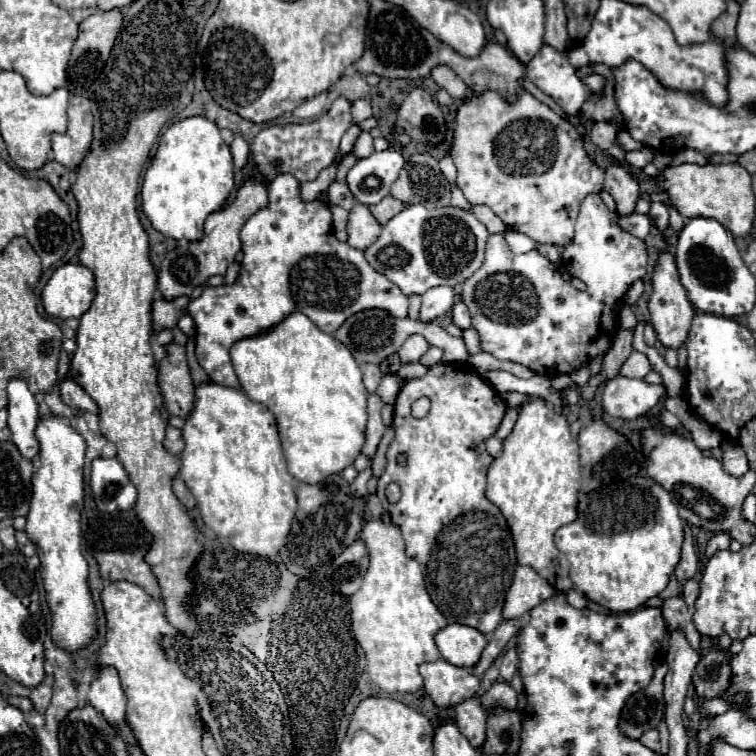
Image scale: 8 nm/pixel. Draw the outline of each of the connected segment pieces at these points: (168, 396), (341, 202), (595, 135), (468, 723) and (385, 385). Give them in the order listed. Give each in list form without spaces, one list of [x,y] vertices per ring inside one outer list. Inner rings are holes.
[[[171,343],[167,347],[169,355],[157,363],[159,369],[159,387],[165,399],[165,407],[171,415],[189,417],[193,411],[193,381],[189,375],[185,347]]]
[[[335,181],[335,183],[331,183],[331,187],[329,187],[327,191],[329,191],[329,197],[331,197],[331,203],[343,207],[345,211],[349,211],[349,209],[357,203],[355,197],[351,195],[351,191],[349,191],[349,187],[347,187],[345,183]]]
[[[595,121],[591,127],[591,141],[611,159],[617,163],[625,163],[625,149],[617,143],[619,129],[615,125],[609,125],[609,121]]]
[[[467,699],[455,707],[455,721],[459,731],[469,739],[475,749],[481,749],[485,743],[485,725],[487,725],[487,711],[481,709],[479,701]]]
[[[387,373],[387,375],[383,375],[379,387],[375,389],[375,395],[377,395],[383,403],[393,405],[393,403],[395,403],[395,397],[397,397],[397,393],[399,393],[401,381],[403,381],[403,379],[401,379],[397,373]]]

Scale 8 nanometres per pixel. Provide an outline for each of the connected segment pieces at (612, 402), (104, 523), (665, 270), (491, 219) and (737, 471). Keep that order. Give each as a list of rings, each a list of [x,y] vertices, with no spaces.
[[[615,377],[611,381],[611,393],[605,393],[603,397],[603,407],[611,407],[605,409],[611,417],[633,421],[651,411],[661,399],[665,399],[665,395],[667,391],[663,385],[651,385],[643,379]]]
[[[129,509],[129,515],[127,511],[117,511],[117,513],[99,511],[93,517],[89,517],[87,527],[89,529],[85,533],[85,545],[87,545],[87,551],[97,559],[101,567],[101,575],[111,581],[129,581],[129,583],[141,585],[151,597],[161,601],[159,583],[151,567],[145,563],[145,553],[153,543],[153,535],[143,529],[135,511]]]
[[[665,251],[665,253],[659,253],[657,257],[657,263],[653,267],[653,275],[651,275],[651,283],[653,283],[653,291],[651,291],[651,297],[649,297],[649,313],[651,313],[651,323],[659,335],[659,341],[665,345],[665,347],[671,347],[671,349],[677,349],[679,345],[683,345],[687,341],[687,333],[689,333],[689,327],[691,327],[691,321],[693,321],[693,307],[687,299],[687,291],[685,287],[681,285],[679,281],[679,273],[677,273],[677,265],[675,265],[675,257]]]
[[[473,205],[471,213],[489,229],[489,233],[503,233],[509,229],[487,205]]]
[[[723,441],[721,449],[723,449],[723,461],[721,461],[723,469],[735,477],[743,477],[749,471],[743,447],[737,441]]]

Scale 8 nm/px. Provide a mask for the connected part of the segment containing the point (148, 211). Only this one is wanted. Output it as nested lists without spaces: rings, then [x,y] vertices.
[[[187,117],[161,135],[157,153],[143,177],[143,211],[165,237],[201,241],[207,215],[225,205],[233,187],[233,159],[229,145],[219,135],[219,127],[205,117]]]

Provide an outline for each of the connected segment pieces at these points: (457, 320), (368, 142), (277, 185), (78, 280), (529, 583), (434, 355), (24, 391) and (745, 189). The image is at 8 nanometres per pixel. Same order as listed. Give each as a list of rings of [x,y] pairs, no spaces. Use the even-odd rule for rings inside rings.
[[[457,299],[457,303],[453,305],[453,323],[457,327],[461,327],[461,329],[469,329],[471,327],[469,309],[467,309],[467,305],[461,299]]]
[[[363,133],[363,135],[357,139],[357,143],[353,145],[351,155],[355,155],[357,159],[365,159],[365,157],[369,157],[371,153],[373,153],[373,137],[371,137],[369,133]]]
[[[279,175],[267,187],[269,205],[255,215],[251,215],[241,229],[241,251],[245,253],[241,263],[241,273],[233,285],[221,287],[205,287],[201,297],[189,303],[189,315],[197,327],[197,359],[199,365],[209,373],[213,381],[219,385],[229,385],[233,389],[241,389],[237,375],[233,371],[229,349],[233,343],[261,335],[275,325],[279,325],[285,317],[299,311],[305,313],[321,331],[335,333],[347,317],[359,313],[363,309],[383,309],[393,317],[407,317],[409,299],[401,293],[397,285],[393,285],[385,275],[377,273],[361,251],[349,247],[347,243],[339,243],[333,235],[333,217],[331,211],[321,205],[321,201],[305,203],[299,197],[299,181],[291,175]]]
[[[75,263],[61,265],[43,289],[43,307],[59,319],[81,317],[95,297],[93,273]]]
[[[517,567],[513,575],[513,583],[507,589],[503,619],[519,619],[537,607],[541,601],[553,595],[553,587],[539,577],[539,573],[531,567]]]
[[[429,347],[427,353],[421,357],[421,363],[423,363],[425,367],[431,367],[431,365],[439,363],[441,357],[443,357],[443,349],[439,349],[439,347]]]
[[[11,379],[7,385],[7,395],[9,429],[13,435],[13,443],[25,459],[33,461],[39,455],[39,441],[35,437],[35,427],[41,419],[39,405],[23,379]]]
[[[683,163],[677,167],[665,167],[657,177],[651,177],[657,185],[669,193],[671,205],[685,217],[711,217],[729,229],[735,237],[745,237],[755,219],[755,193],[751,189],[751,175],[739,163],[731,165],[695,165]]]

